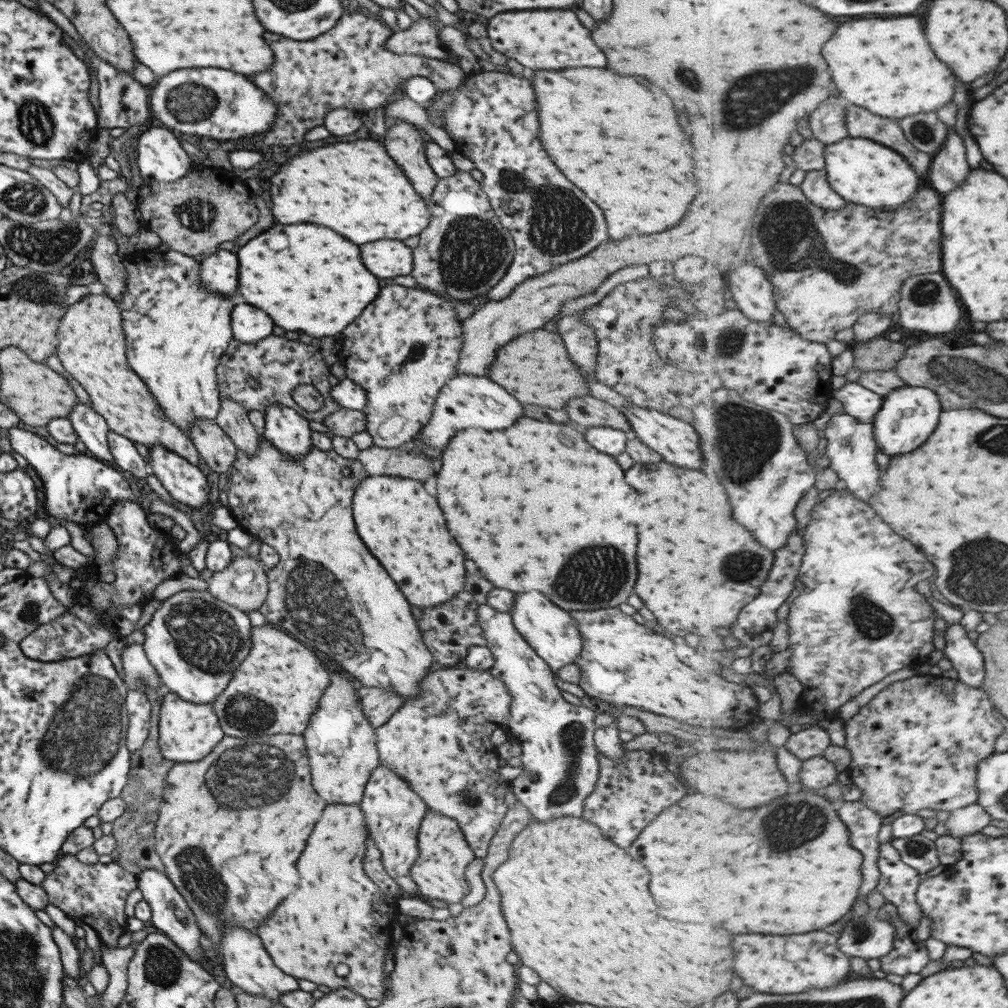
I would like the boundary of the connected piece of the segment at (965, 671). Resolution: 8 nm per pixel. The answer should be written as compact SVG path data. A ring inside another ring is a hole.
M957 623L949 626L946 630L947 644L943 652L950 661L954 661L955 669L959 673L959 678L964 681L968 686L975 686L976 688L986 687L988 675L988 660L985 658L983 652L972 638L968 637L968 631L964 628L963 624Z

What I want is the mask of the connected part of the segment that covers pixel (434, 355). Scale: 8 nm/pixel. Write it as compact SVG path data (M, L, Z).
M392 284L392 286L386 286L386 288L380 290L378 298L362 312L360 318L356 318L356 320L342 332L342 336L338 336L338 340L341 344L339 359L342 360L347 378L359 384L366 391L367 401L361 410L365 414L367 422L365 431L372 436L374 445L390 449L406 444L420 433L423 426L428 424L438 393L441 392L443 386L446 386L446 383L451 377L456 374L455 370L457 370L457 364L459 363L459 358L461 358L461 348L463 347L463 321L458 319L455 313L455 302L453 300L430 292L429 290L419 288L418 286L408 288L398 286L398 284Z

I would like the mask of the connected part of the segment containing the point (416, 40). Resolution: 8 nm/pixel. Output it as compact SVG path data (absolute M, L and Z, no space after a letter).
M421 16L410 28L393 33L386 42L386 50L398 55L418 55L458 65L459 57L439 45L438 32L436 23Z

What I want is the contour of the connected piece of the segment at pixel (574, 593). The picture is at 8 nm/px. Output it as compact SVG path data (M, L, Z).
M520 418L514 426L510 426L506 430L488 432L488 430L474 428L474 430L458 432L450 440L450 446L446 446L446 450L442 454L442 468L436 474L434 492L436 492L436 498L444 512L444 518L446 518L452 538L460 544L466 558L476 562L481 574L486 576L489 582L492 582L492 586L516 593L540 590L556 606L562 606L564 610L570 610L570 608L572 610L596 610L596 608L600 608L600 600L602 600L602 608L614 608L614 606L626 602L634 590L636 576L638 576L638 570L636 570L636 544L638 544L636 518L642 510L642 498L638 498L638 490L634 490L634 486L630 486L630 482L626 482L626 478L620 476L620 472L626 474L626 470L622 470L612 456L602 454L596 448L592 448L578 430L564 426L564 424L552 424L552 422L548 424L548 422L540 422L540 420L532 420L532 418Z

